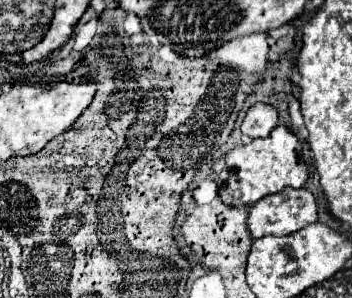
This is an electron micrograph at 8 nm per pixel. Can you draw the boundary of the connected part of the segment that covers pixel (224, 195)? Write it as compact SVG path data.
M282 125L272 129L268 139L254 139L248 145L232 149L224 157L226 163L218 177L218 197L226 205L236 205L236 201L252 205L270 193L282 193L288 187L300 189L308 179L308 167L300 157L300 149L302 145L296 135Z

